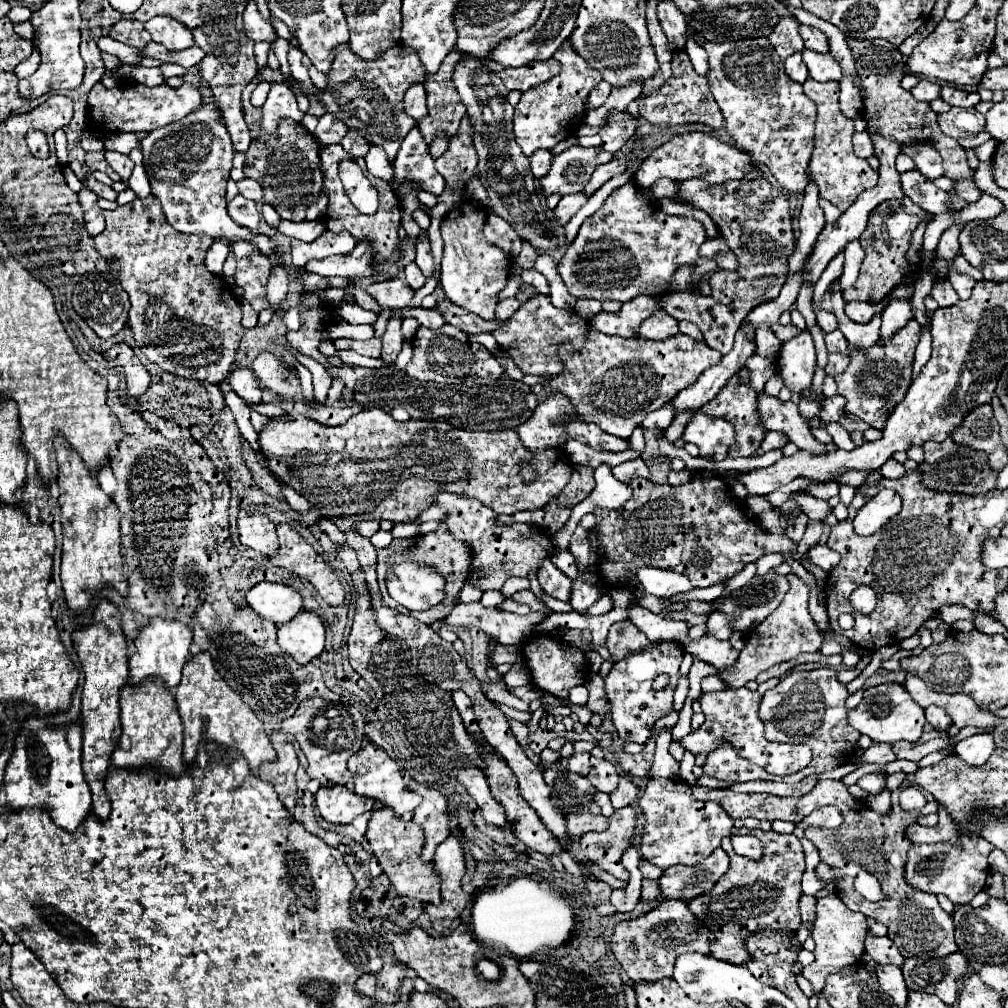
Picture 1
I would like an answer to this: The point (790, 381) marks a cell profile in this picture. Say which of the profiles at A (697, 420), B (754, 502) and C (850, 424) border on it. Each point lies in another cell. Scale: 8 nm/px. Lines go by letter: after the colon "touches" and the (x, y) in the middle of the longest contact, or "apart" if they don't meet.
A: apart
B: apart
C: apart

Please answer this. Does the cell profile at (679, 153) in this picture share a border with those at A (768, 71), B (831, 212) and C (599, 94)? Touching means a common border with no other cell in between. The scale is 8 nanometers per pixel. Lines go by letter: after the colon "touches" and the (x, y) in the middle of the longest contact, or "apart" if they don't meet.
A: touches (745, 151)
B: apart
C: apart

